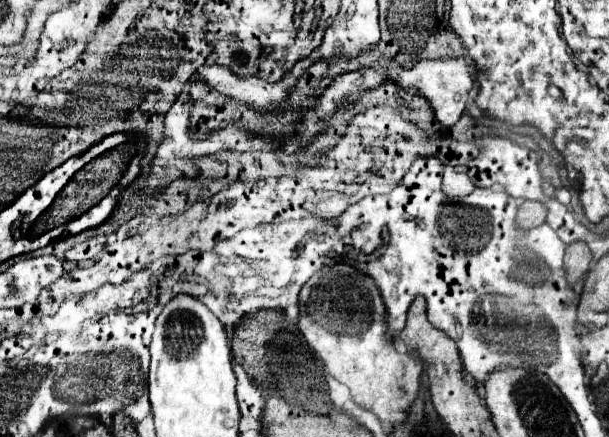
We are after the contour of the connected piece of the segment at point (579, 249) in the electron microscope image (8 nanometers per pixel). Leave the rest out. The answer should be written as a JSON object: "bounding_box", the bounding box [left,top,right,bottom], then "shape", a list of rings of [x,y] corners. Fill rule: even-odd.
{"bounding_box":[564,241,592,285],"shape":[[[576,241],[576,243],[566,247],[564,267],[566,267],[566,273],[568,273],[570,285],[574,285],[580,277],[584,277],[588,273],[590,265],[592,265],[592,253],[590,253],[590,247],[584,241]]]}

